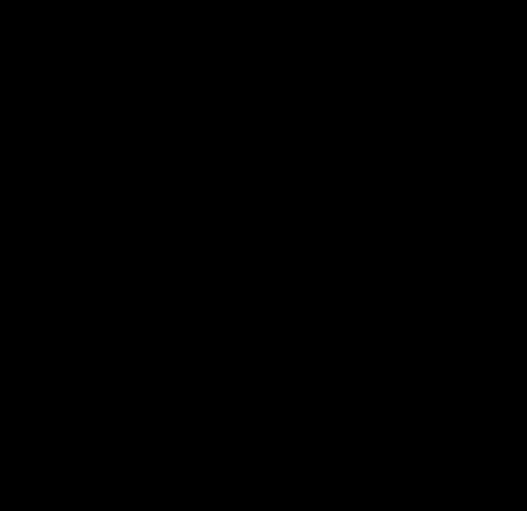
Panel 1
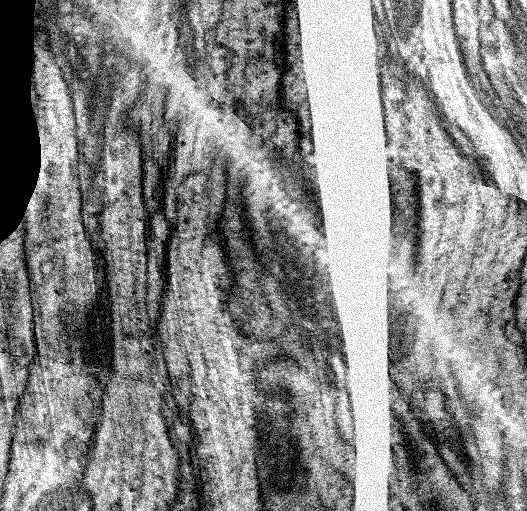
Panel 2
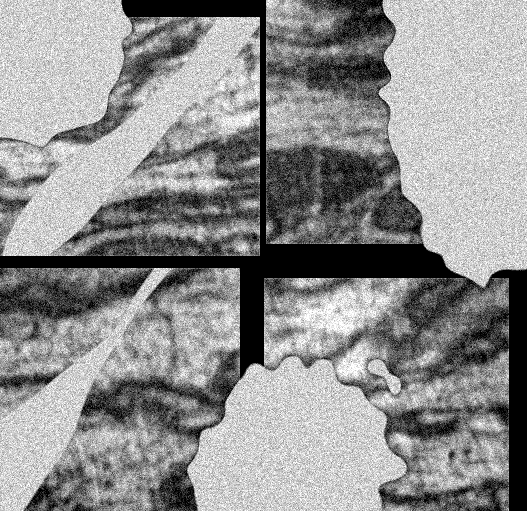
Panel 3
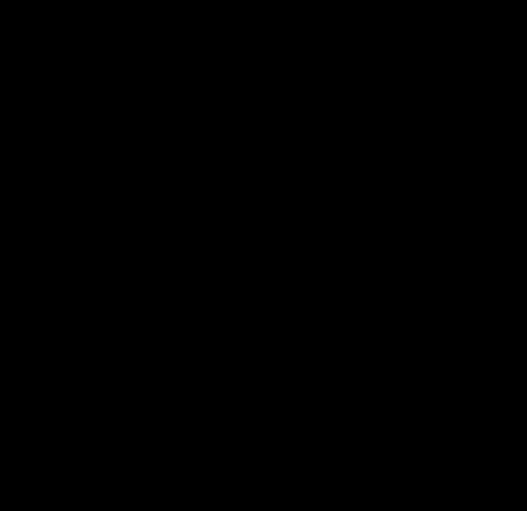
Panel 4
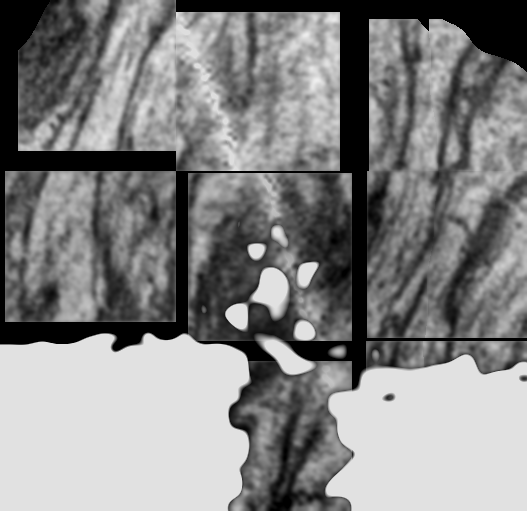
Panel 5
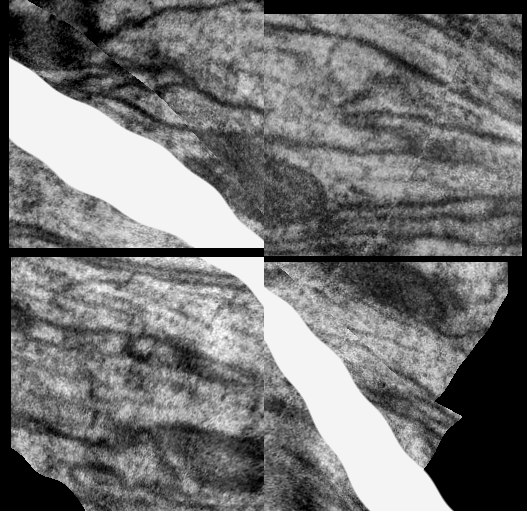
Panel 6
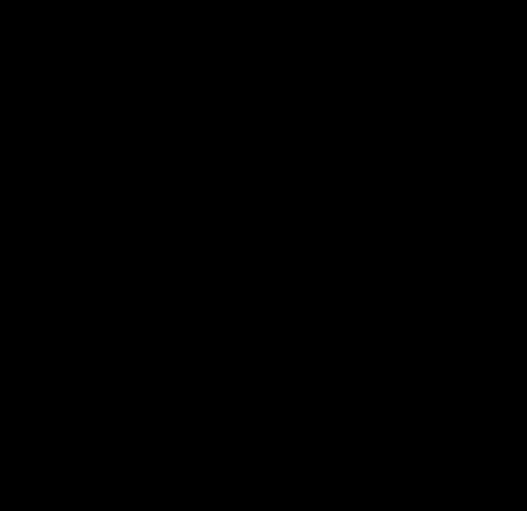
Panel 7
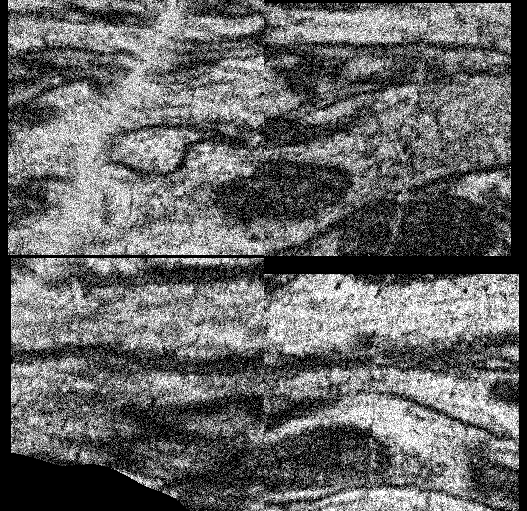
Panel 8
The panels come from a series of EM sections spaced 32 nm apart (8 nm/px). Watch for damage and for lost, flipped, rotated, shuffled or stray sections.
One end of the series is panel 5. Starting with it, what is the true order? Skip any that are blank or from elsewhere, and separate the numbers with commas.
5, 2, 6, 3, 8

